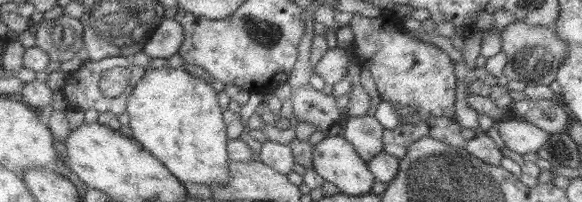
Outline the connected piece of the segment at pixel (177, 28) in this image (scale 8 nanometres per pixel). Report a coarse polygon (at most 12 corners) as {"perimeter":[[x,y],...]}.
{"perimeter":[[165,18],[143,52],[167,59],[183,45],[183,27]]}

